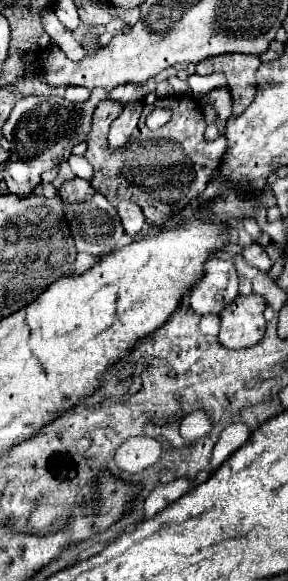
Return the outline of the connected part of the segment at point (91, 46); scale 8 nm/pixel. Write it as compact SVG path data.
M85 34L85 38L83 38L81 46L83 46L83 50L85 50L85 54L87 54L87 56L95 54L95 52L101 48L101 44L99 44L99 38L97 38L95 34Z

